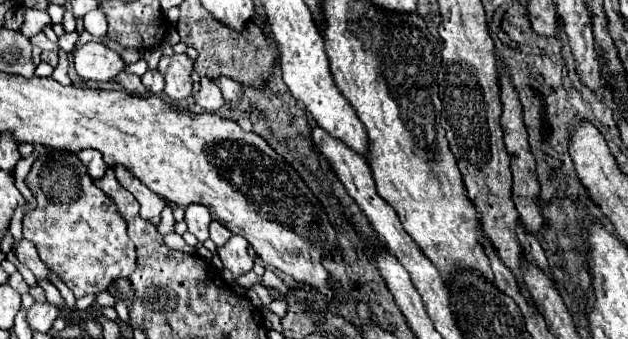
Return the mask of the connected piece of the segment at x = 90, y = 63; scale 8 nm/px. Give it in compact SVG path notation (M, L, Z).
M85 43L73 51L73 65L83 79L91 81L111 81L123 71L125 61L119 53L105 47L103 43Z

